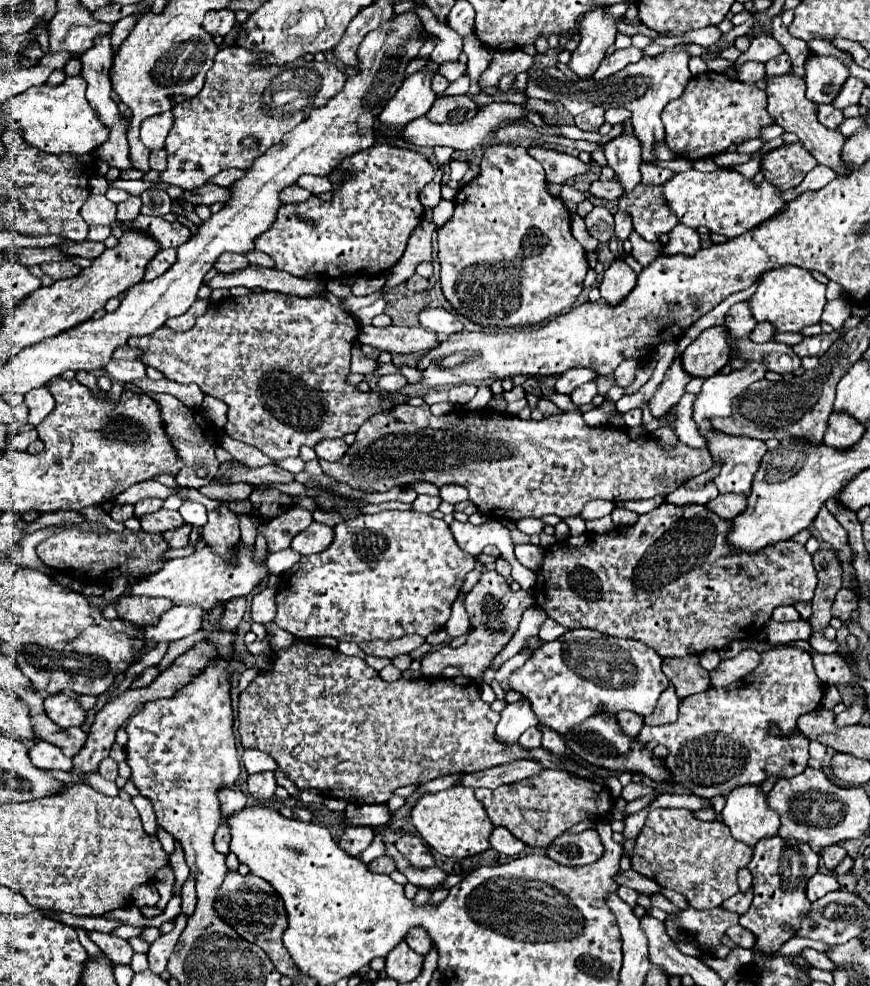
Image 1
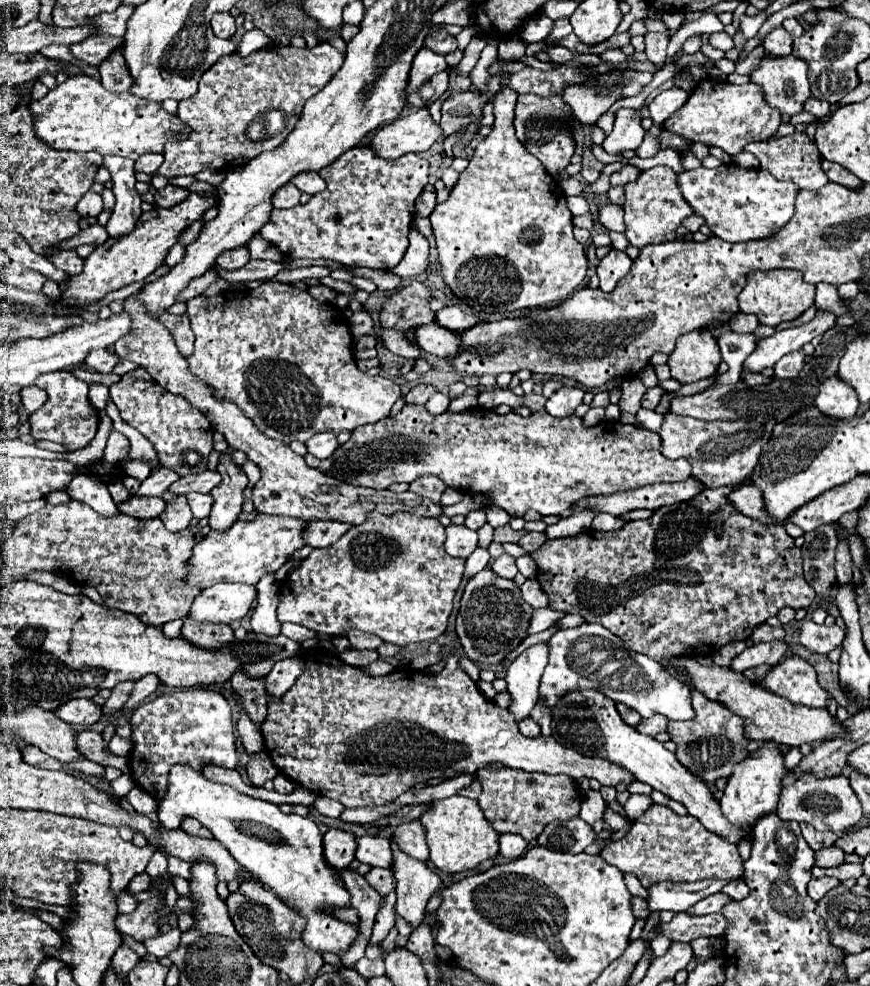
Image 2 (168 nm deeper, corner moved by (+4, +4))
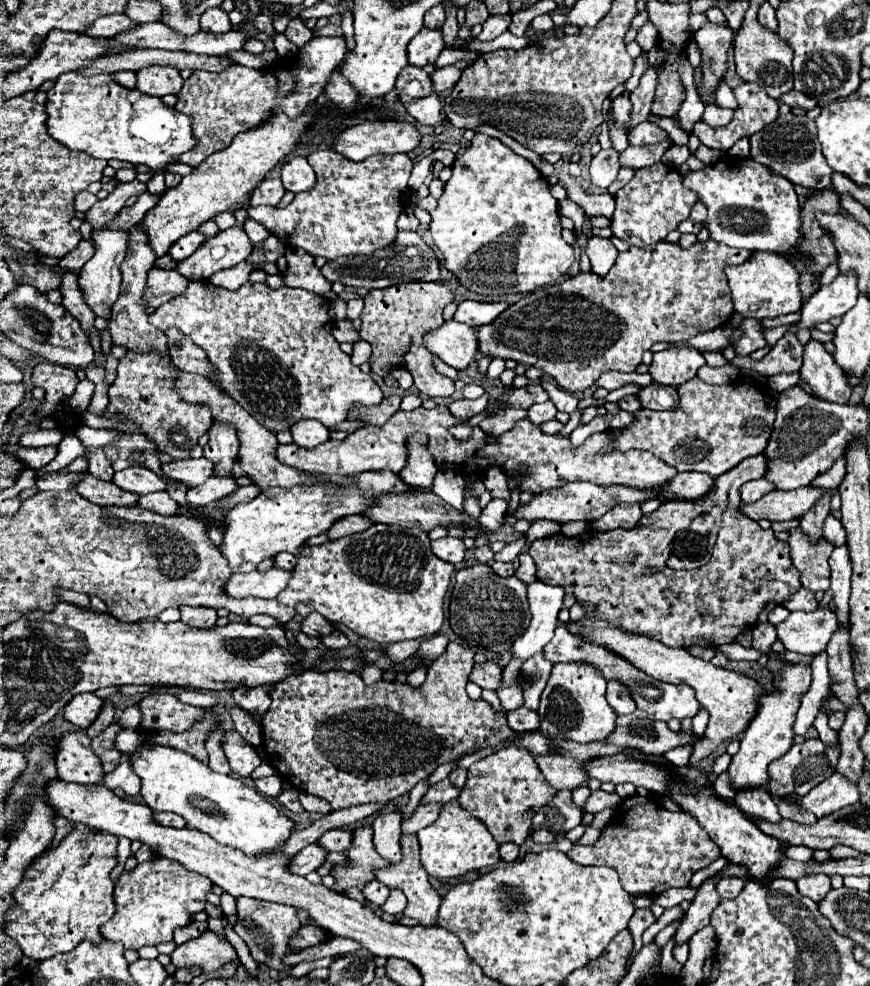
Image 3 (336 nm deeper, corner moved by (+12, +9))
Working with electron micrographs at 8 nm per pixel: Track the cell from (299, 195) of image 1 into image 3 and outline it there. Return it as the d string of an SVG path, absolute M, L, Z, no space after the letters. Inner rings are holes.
M267 176L251 194L249 204L251 206L277 206L277 202L283 198L285 188L277 176Z

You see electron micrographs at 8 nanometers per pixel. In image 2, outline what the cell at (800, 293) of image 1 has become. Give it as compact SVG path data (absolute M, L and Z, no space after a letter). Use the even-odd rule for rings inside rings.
M771 269L771 271L753 271L747 275L747 285L739 293L739 309L743 313L753 313L759 317L761 325L777 327L781 321L793 321L805 313L815 301L815 285L803 281L801 271L795 269Z

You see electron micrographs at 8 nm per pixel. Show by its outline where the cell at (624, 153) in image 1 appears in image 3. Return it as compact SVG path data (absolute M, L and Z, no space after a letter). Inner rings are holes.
M623 92L621 96L617 96L617 98L613 100L613 116L615 116L615 124L617 124L619 128L627 128L629 114L631 114L629 92Z

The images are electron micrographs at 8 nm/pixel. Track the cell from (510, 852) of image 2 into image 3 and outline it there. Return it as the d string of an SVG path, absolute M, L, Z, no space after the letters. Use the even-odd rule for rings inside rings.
M507 842L507 844L501 844L499 852L501 852L501 858L503 858L503 862L507 862L507 864L515 862L515 860L521 856L521 848L519 848L519 846L515 846L515 844L511 844L511 842Z

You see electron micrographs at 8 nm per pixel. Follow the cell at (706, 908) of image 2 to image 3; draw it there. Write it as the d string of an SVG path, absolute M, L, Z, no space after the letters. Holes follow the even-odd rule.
M673 906L673 908L669 908L669 910L665 910L665 914L655 922L655 924L661 924L661 930L667 926L667 924L671 924L673 920L677 920L679 916L683 914L683 910L679 908L679 906Z

